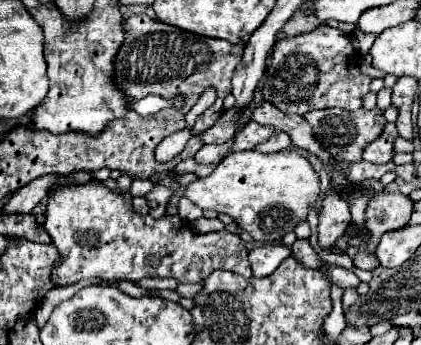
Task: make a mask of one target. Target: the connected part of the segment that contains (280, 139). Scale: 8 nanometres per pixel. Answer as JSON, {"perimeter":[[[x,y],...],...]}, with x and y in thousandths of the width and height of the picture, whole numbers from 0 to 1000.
{"perimeter":[[[651,383],[627,417],[613,417],[608,435],[618,441],[665,441],[665,435],[679,435],[694,423],[694,406],[679,383]]]}

